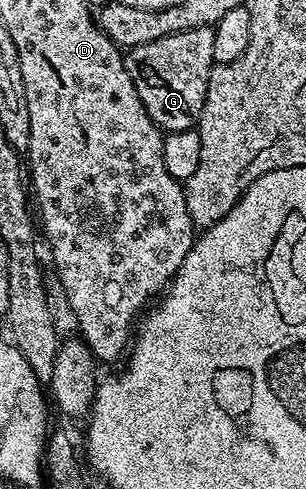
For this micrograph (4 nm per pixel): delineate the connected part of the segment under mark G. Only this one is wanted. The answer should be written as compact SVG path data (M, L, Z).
M196 27L179 33L171 33L167 37L159 37L159 41L151 41L147 45L130 47L124 52L125 68L155 125L162 132L192 131L197 126L197 118L201 116L203 101L207 97L207 81L214 69L215 33L213 27Z

